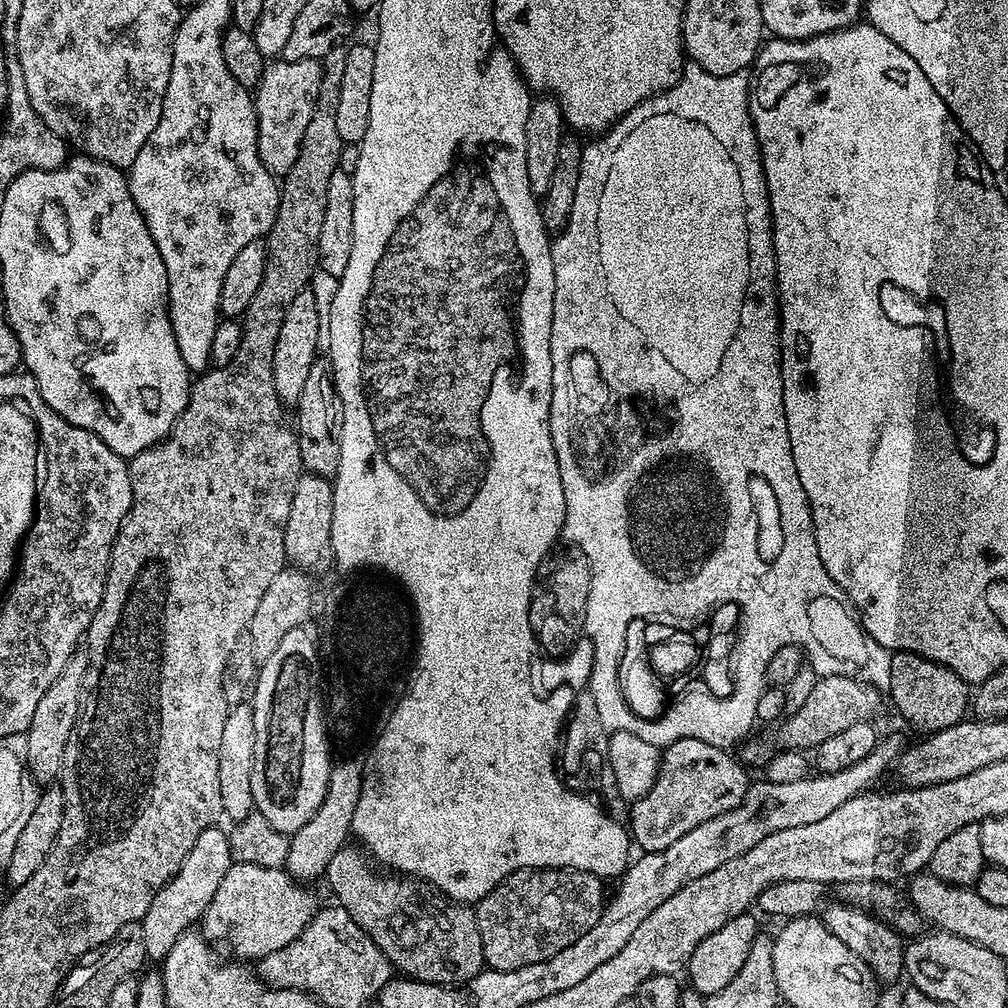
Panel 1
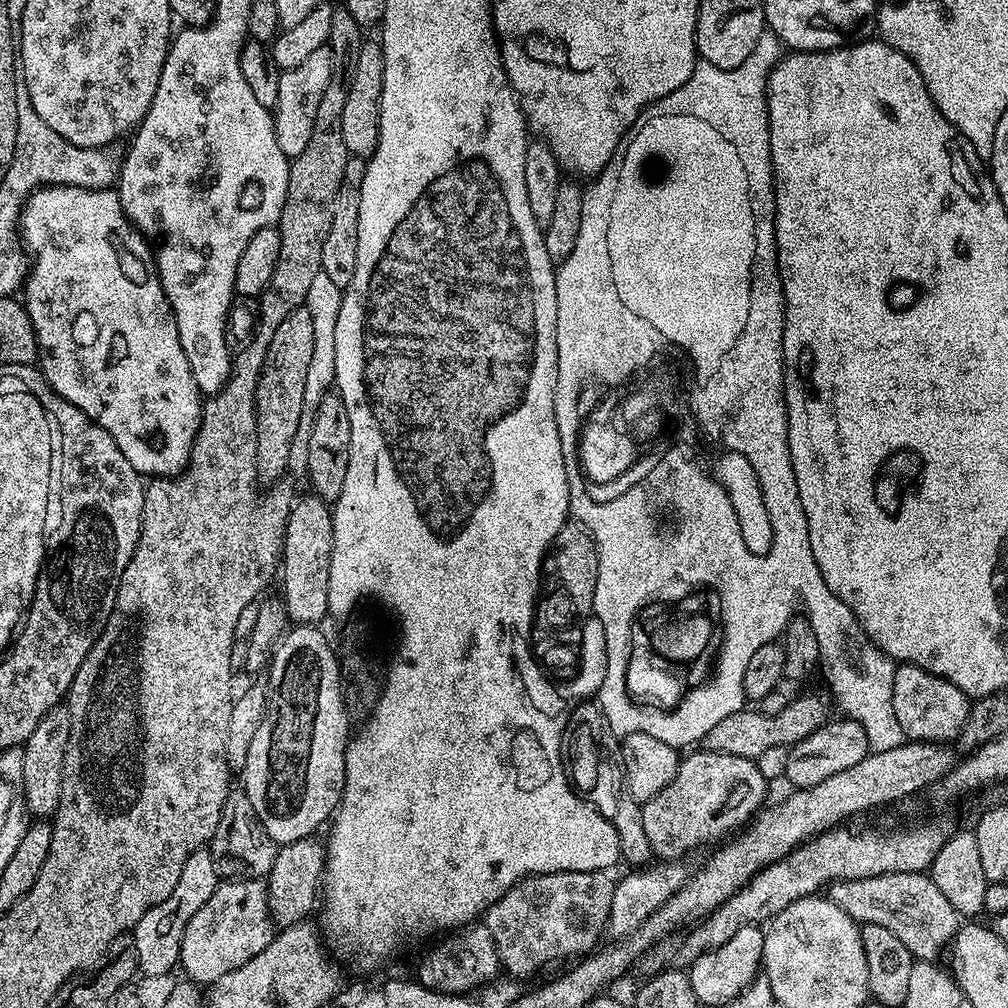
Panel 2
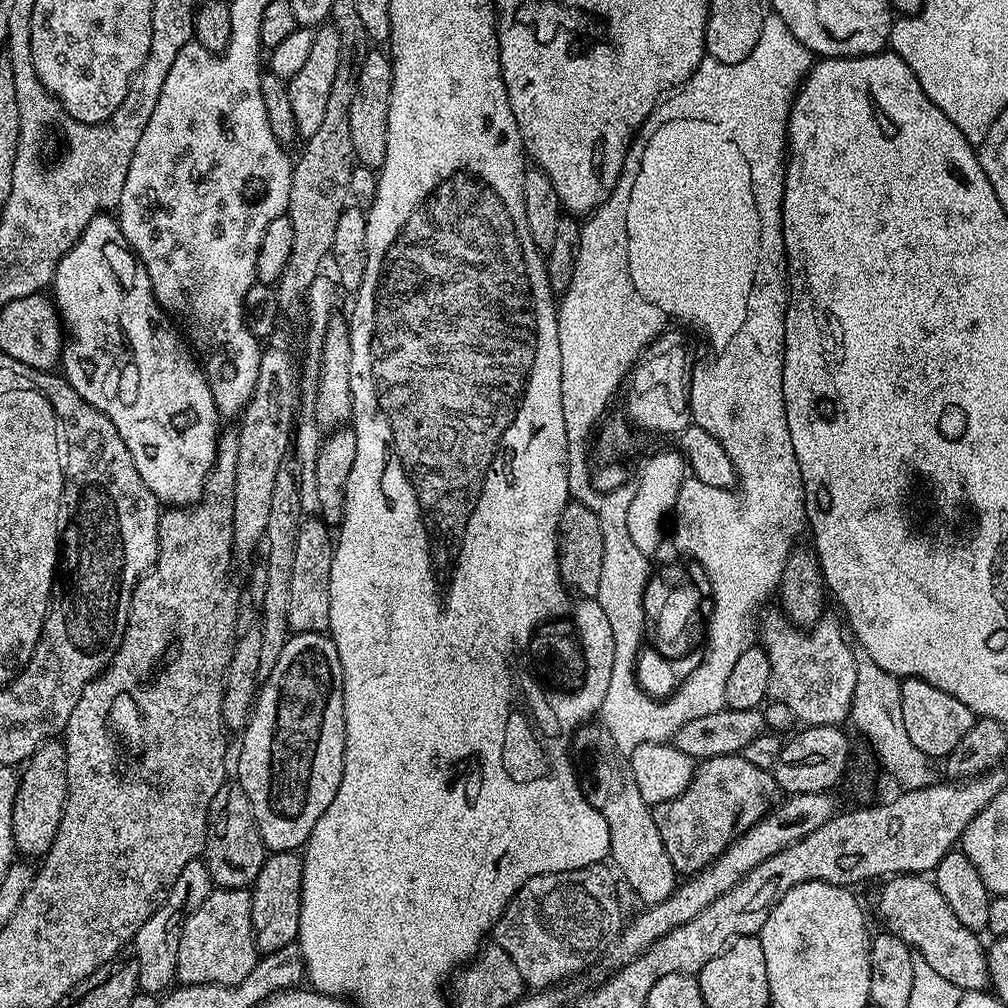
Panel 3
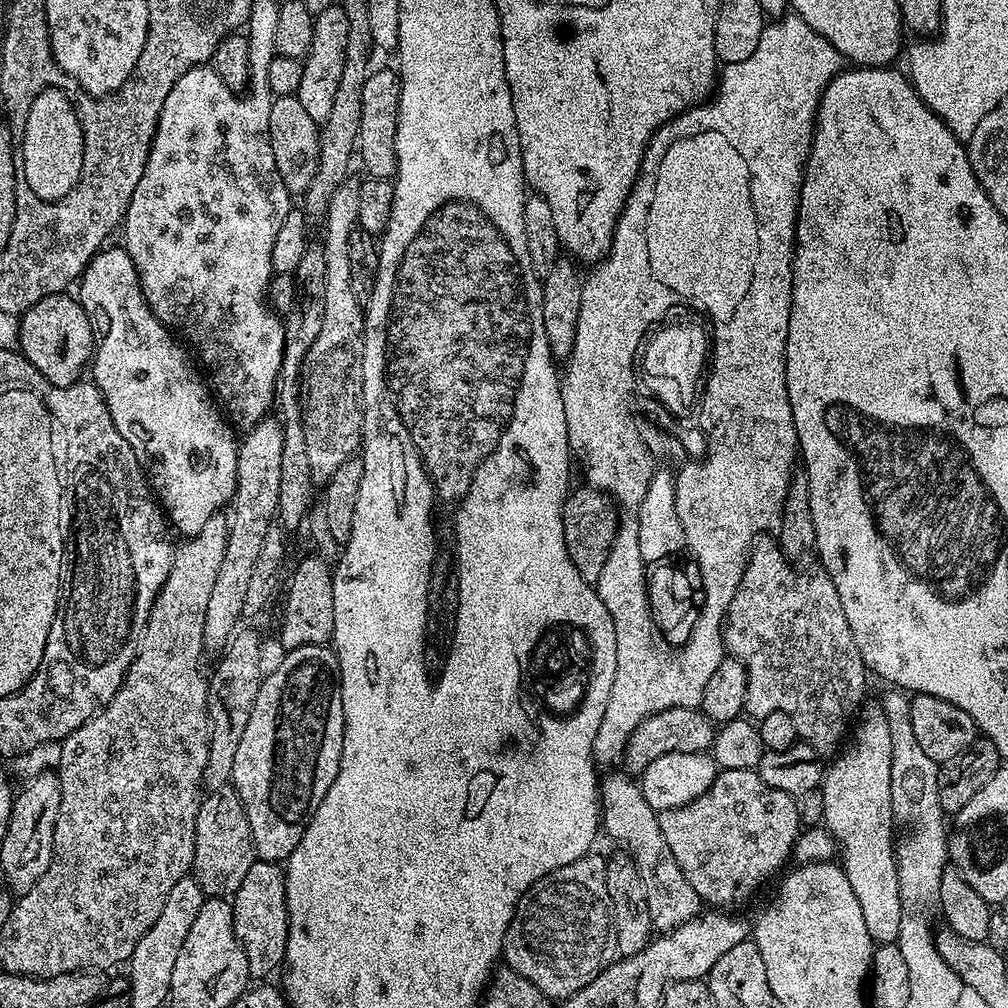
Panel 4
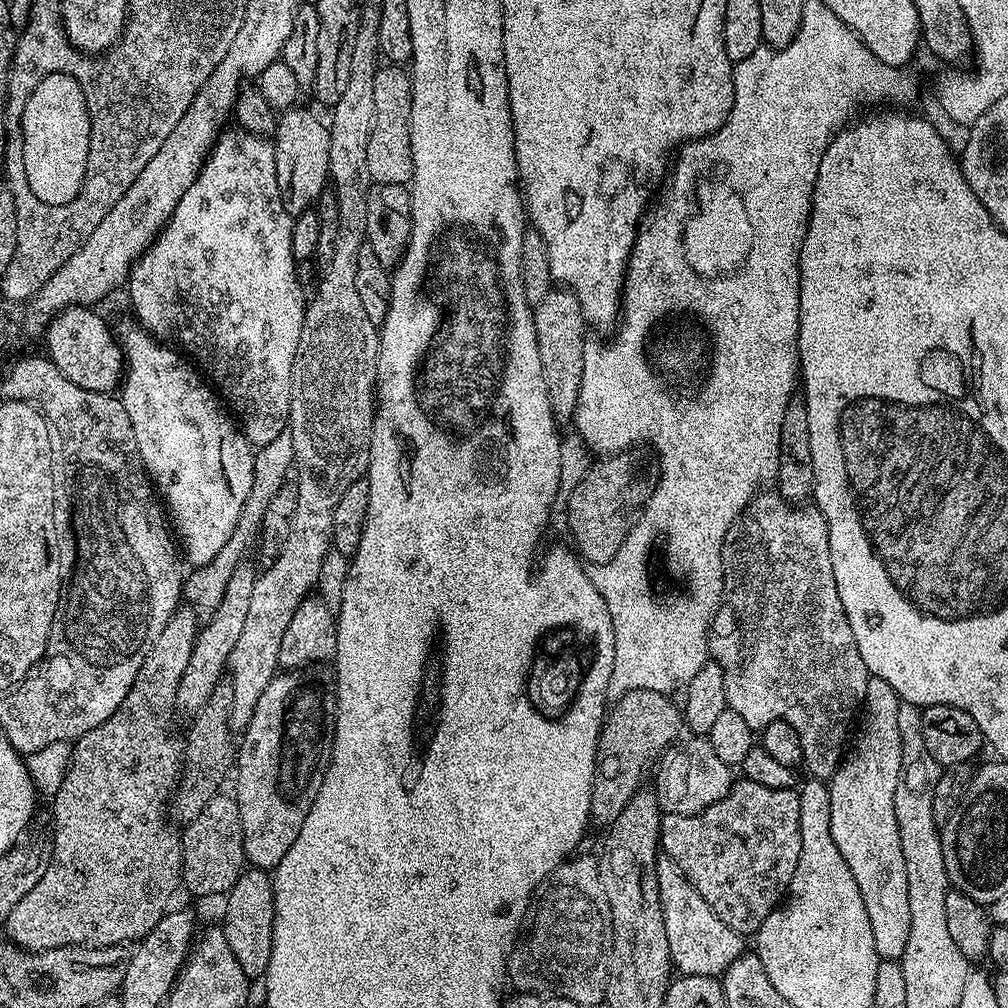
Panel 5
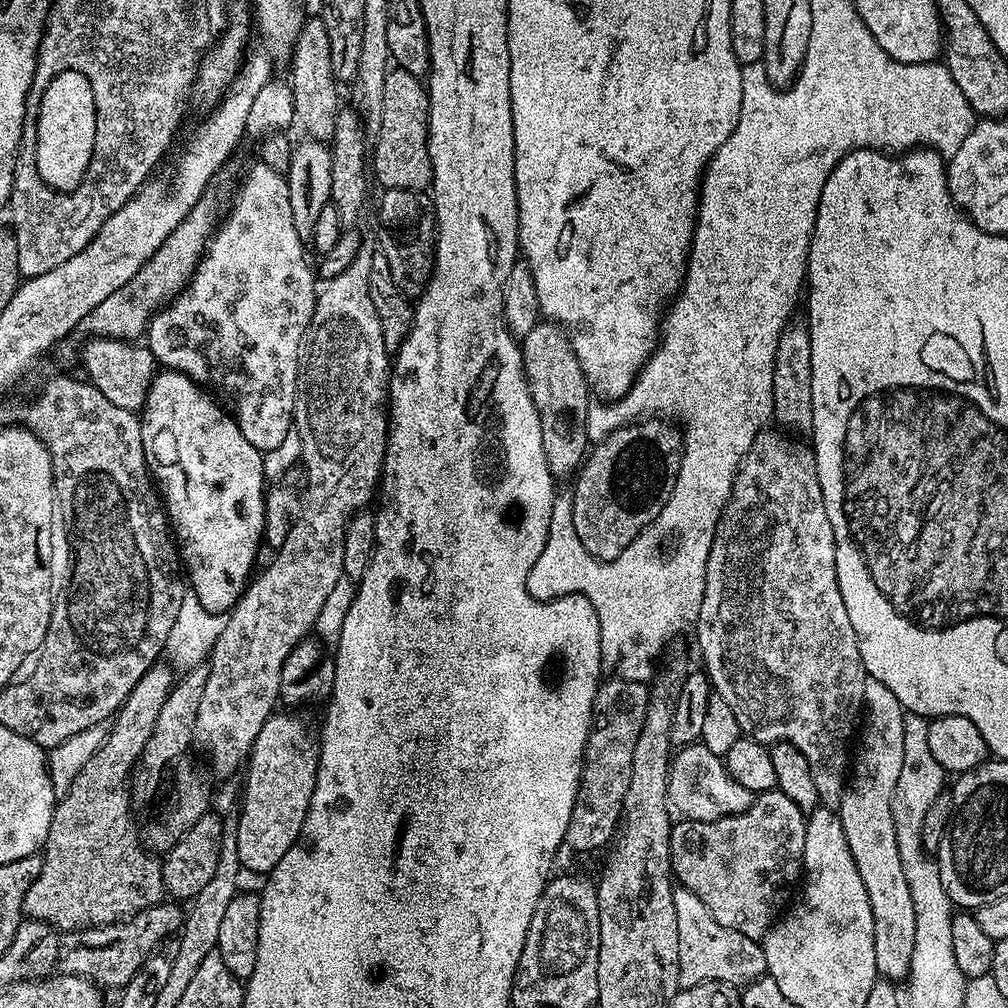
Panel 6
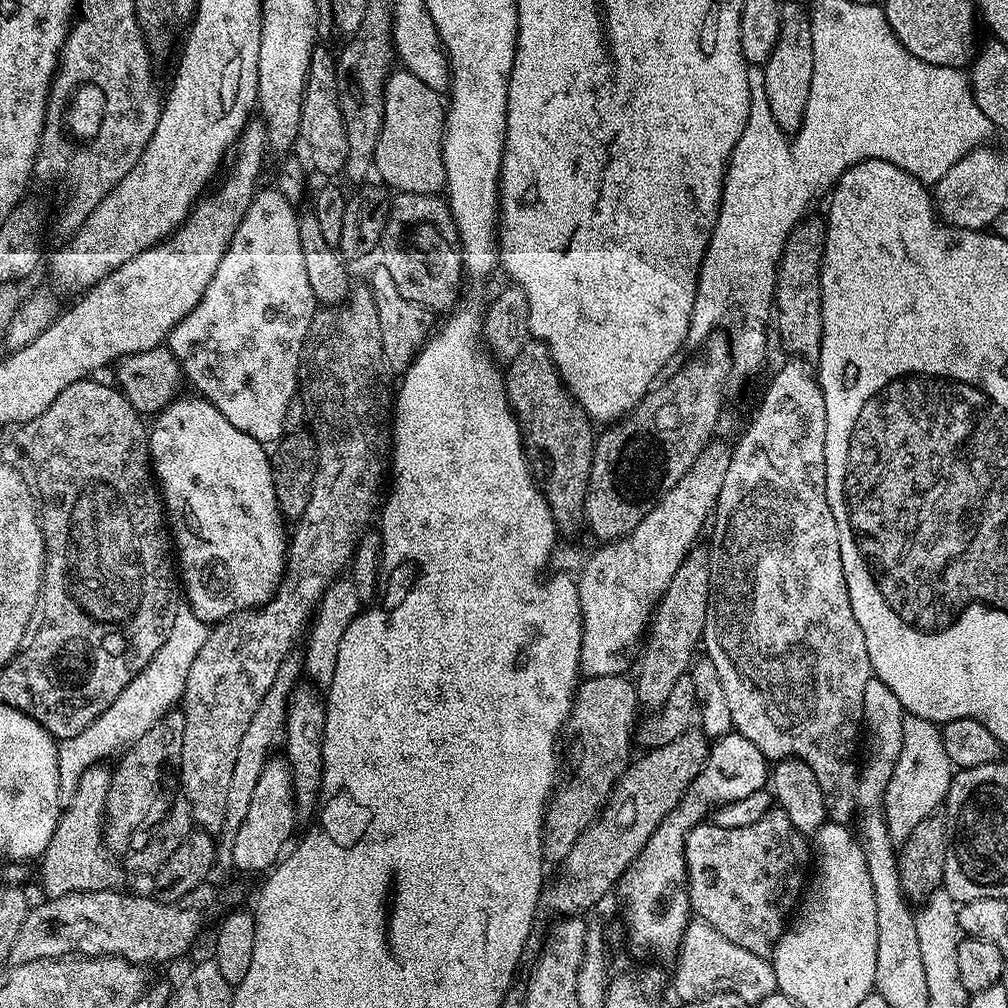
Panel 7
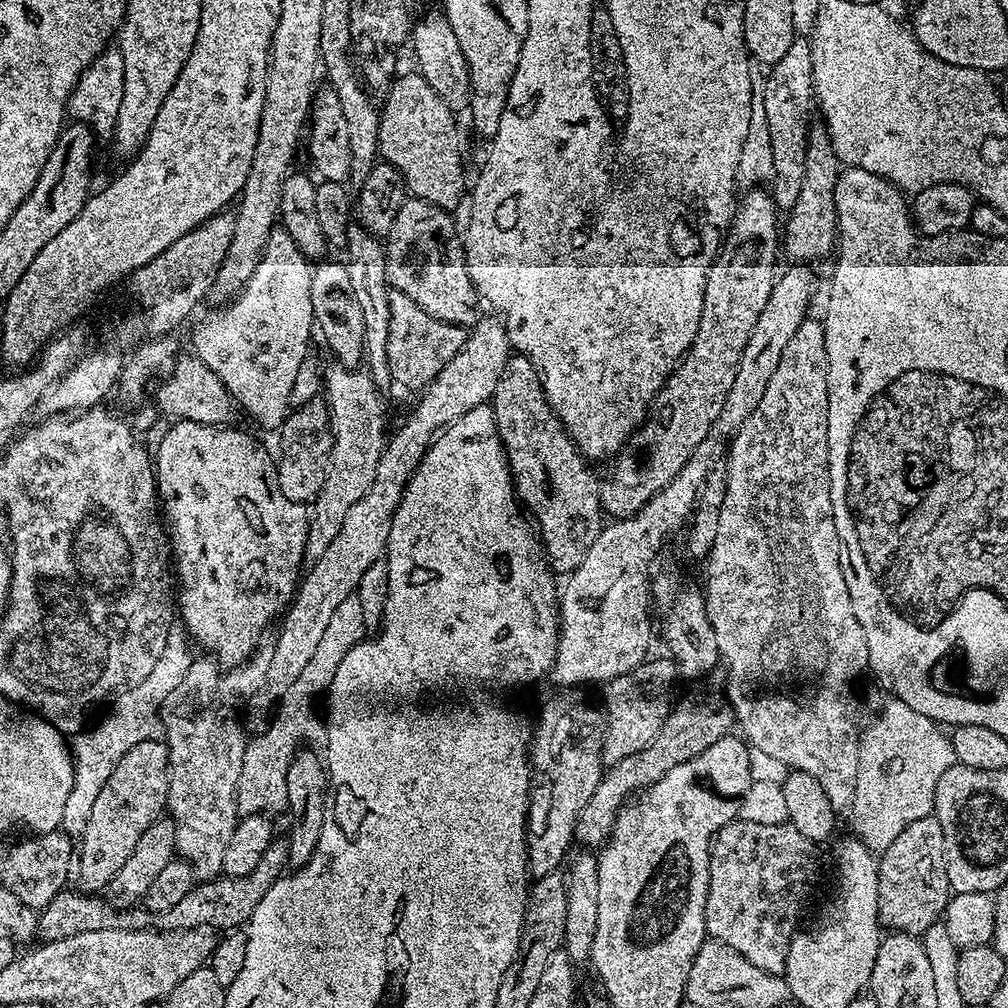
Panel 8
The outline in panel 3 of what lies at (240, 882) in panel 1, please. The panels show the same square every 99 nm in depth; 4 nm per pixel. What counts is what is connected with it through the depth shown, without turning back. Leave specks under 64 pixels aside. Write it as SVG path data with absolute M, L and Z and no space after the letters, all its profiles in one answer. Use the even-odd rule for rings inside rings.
M213 887L212 893L186 918L178 942L176 980L185 984L237 984L254 970L258 959L252 933L252 893L248 888Z

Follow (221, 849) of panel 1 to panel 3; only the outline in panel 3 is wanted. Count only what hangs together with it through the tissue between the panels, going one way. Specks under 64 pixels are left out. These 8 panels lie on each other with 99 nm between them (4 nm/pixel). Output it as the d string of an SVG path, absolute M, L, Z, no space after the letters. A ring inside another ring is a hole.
M203 859L186 862L182 874L178 874L178 882L168 892L166 902L138 930L134 941L134 954L138 958L139 991L153 994L164 994L173 987L176 980L176 963L178 962L178 942L182 934L182 926L213 890L212 879Z

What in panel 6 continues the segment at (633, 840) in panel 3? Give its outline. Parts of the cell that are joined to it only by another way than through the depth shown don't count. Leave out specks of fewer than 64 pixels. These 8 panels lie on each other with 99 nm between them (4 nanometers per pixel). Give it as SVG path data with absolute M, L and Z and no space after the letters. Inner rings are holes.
M676 886L673 887L672 893L674 894L674 914L678 914L678 978L681 988L698 986L715 980L720 984L747 986L767 973L768 967L761 941L746 938L746 934L738 934L738 930L730 930L714 922L714 914L710 914L710 910L702 906L702 898L698 898L690 890Z

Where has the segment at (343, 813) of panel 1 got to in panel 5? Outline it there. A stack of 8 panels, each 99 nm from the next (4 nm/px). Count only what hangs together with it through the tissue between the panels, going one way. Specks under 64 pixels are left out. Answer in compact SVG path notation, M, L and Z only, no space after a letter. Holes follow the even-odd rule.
M245 867L227 898L226 918L222 922L226 942L230 942L230 950L234 950L238 966L242 966L242 974L246 974L249 981L259 981L266 974L266 966L270 966L270 950L274 942L272 877L265 869Z

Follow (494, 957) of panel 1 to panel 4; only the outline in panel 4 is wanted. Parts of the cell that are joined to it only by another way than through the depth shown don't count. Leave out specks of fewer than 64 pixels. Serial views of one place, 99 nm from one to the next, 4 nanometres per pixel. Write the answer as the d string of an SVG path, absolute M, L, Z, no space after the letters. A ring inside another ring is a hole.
M589 854L543 876L521 899L506 930L502 960L559 1002L582 990L617 959L605 857Z

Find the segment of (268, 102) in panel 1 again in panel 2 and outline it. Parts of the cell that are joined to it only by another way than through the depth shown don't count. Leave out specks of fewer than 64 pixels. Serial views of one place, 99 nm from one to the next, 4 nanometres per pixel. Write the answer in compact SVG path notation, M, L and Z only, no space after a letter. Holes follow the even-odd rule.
M325 46L312 51L306 62L281 71L278 78L278 102L276 107L271 109L271 113L278 146L282 146L282 154L286 154L289 158L306 150L306 142L310 142L310 134L314 130L318 105L322 102L322 94L326 94L326 85L330 83L330 74L333 70L332 50Z

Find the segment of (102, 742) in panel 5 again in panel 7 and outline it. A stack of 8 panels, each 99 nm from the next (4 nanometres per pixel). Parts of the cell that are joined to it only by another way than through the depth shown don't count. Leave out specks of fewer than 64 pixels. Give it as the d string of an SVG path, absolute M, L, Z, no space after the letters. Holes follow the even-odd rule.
M96 763L82 774L76 792L61 811L54 838L50 838L50 846L46 846L39 861L40 884L44 887L45 897L112 890L119 885L116 883L120 880L120 868L111 860L113 857L106 851L104 842L104 811L112 781L112 772L104 766L103 763Z

